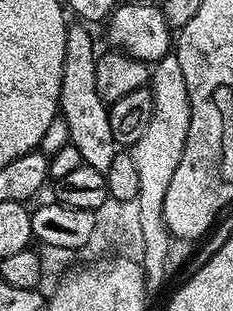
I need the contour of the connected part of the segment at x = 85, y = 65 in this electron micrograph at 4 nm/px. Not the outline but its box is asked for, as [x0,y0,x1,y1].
[58,22,120,172]

